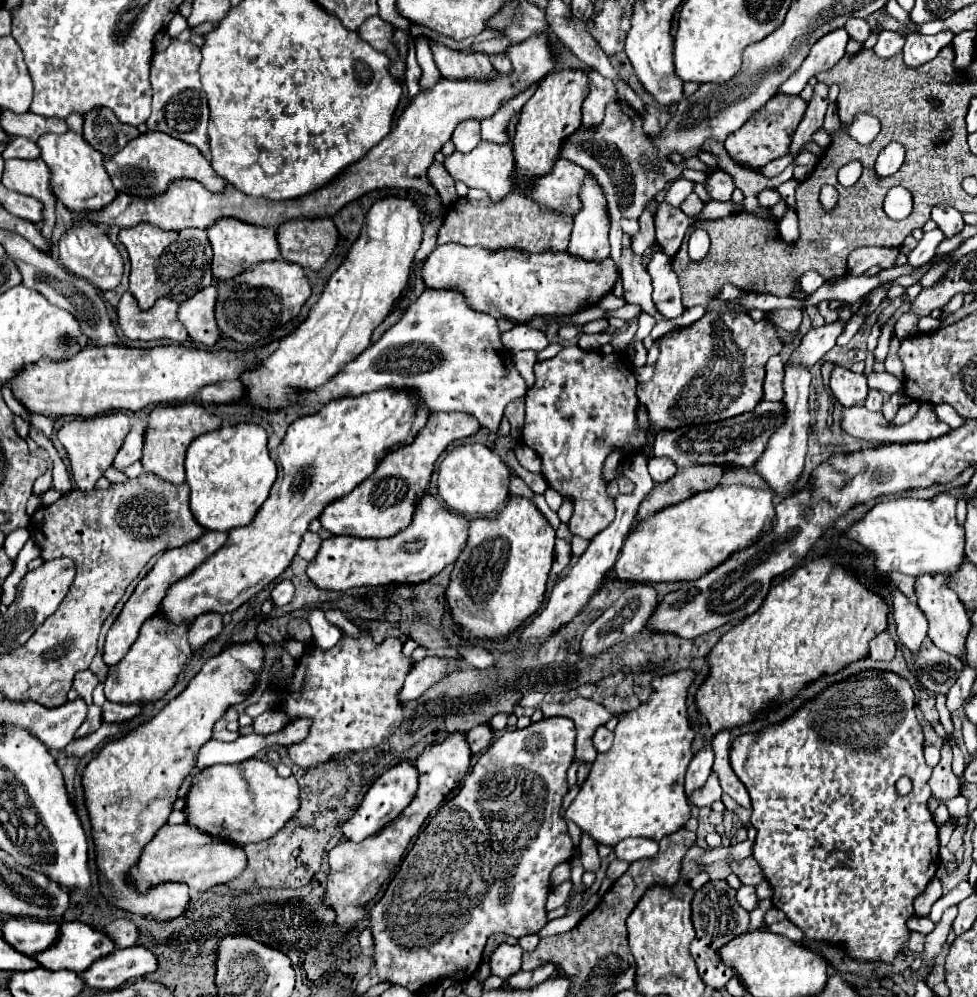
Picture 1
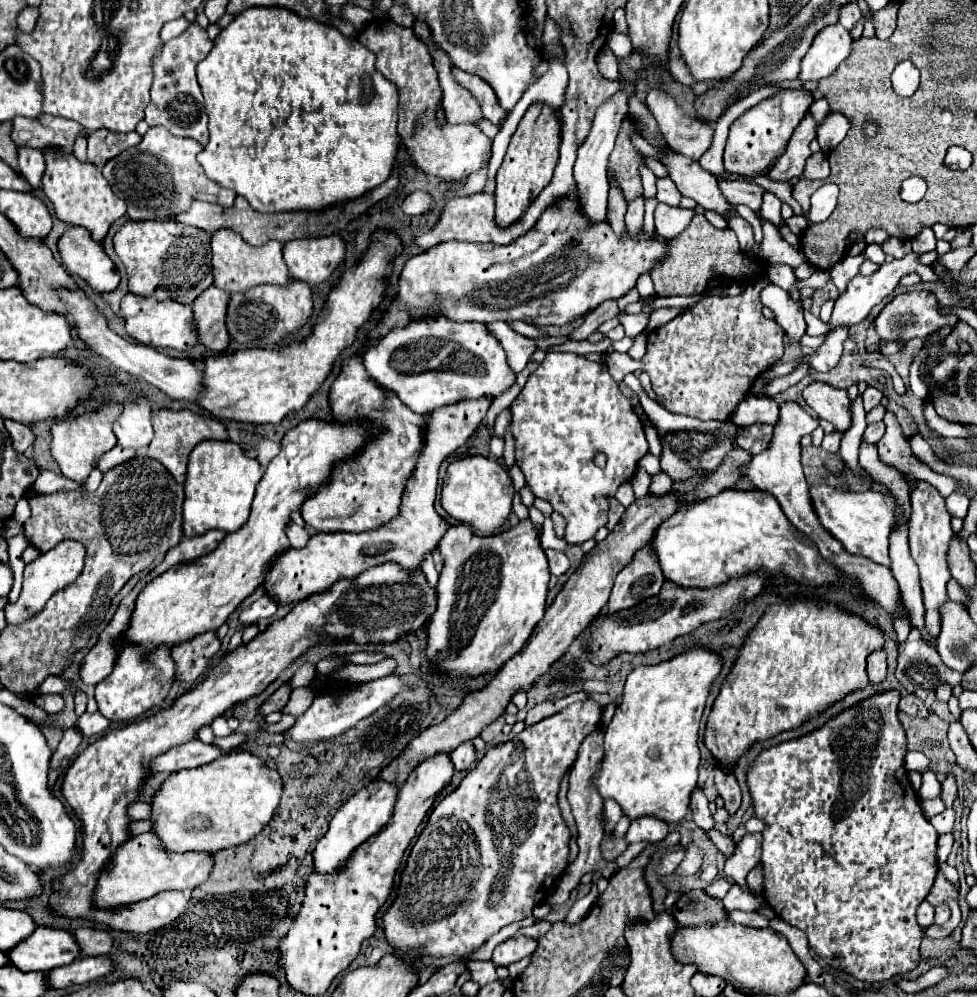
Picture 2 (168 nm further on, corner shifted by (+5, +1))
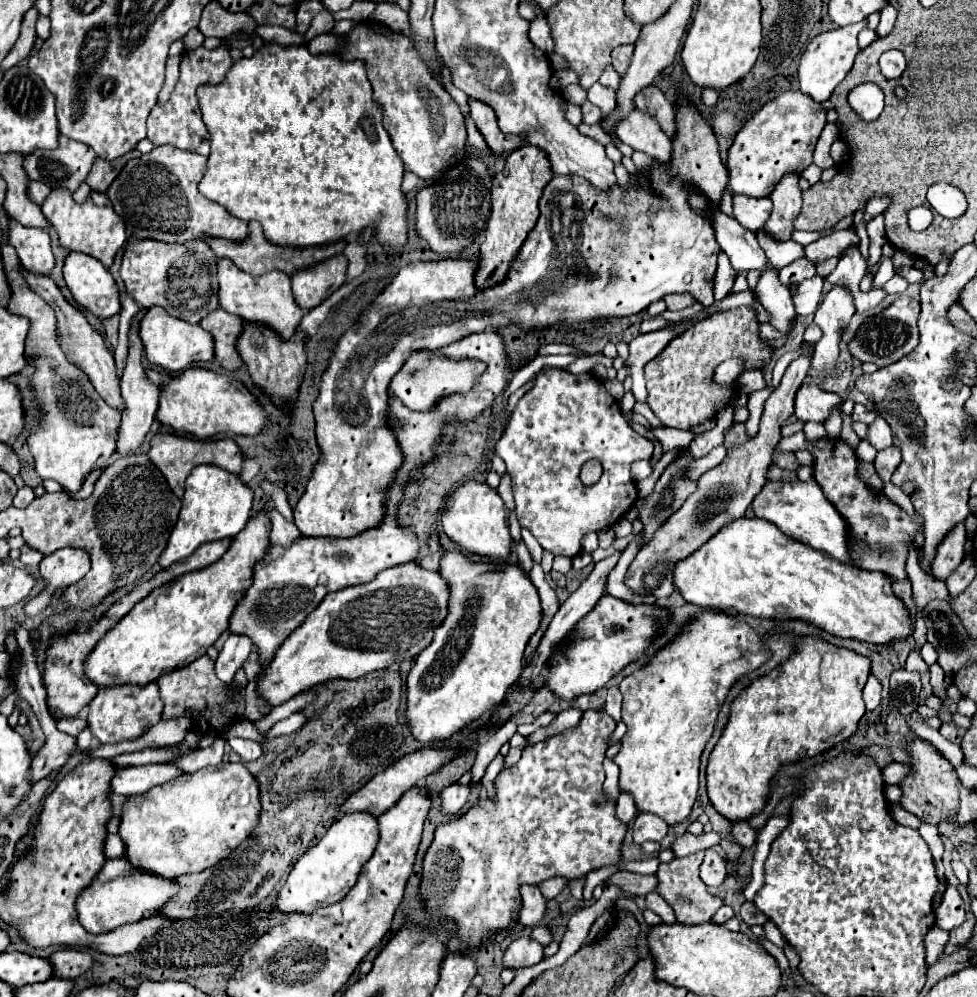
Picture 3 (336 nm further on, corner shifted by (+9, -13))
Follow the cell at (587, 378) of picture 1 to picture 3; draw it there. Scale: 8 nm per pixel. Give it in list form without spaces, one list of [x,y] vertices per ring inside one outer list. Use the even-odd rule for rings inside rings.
[[[543,368],[543,370],[539,372],[539,376],[537,376],[537,380],[535,380],[535,386],[533,386],[525,396],[521,396],[521,400],[515,404],[515,408],[513,408],[513,412],[511,412],[511,416],[509,416],[509,422],[507,422],[507,426],[505,426],[505,432],[503,432],[503,436],[501,436],[501,438],[497,440],[497,444],[495,444],[495,454],[507,464],[507,474],[511,476],[511,482],[513,482],[513,494],[515,494],[515,504],[517,504],[517,510],[515,510],[515,512],[517,512],[517,520],[519,520],[521,528],[527,528],[527,530],[537,538],[537,542],[539,542],[545,550],[553,552],[555,556],[561,554],[561,556],[569,556],[569,558],[573,558],[573,556],[579,554],[581,538],[583,538],[587,532],[601,532],[603,528],[613,526],[619,518],[625,516],[625,512],[629,512],[629,510],[637,504],[637,498],[639,498],[639,496],[637,496],[635,482],[633,482],[633,478],[631,478],[631,462],[641,460],[641,458],[651,458],[651,452],[653,452],[653,444],[651,444],[649,440],[645,440],[643,436],[639,436],[639,434],[625,422],[625,418],[623,418],[623,414],[621,414],[621,408],[619,408],[619,402],[615,402],[615,400],[607,394],[607,390],[605,390],[605,386],[603,386],[603,382],[601,382],[599,378],[595,378],[595,376],[589,374],[589,372],[575,376],[575,374],[565,372],[563,368]],[[589,458],[599,460],[601,466],[603,466],[603,476],[601,476],[599,482],[593,484],[593,486],[585,486],[585,484],[581,484],[581,480],[579,480],[581,466],[583,466]]]

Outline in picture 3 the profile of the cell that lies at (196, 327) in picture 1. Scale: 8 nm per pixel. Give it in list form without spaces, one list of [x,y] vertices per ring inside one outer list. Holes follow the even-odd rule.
[[[219,308],[217,312],[211,312],[201,326],[215,338],[215,360],[221,364],[221,368],[239,370],[243,360],[237,352],[237,340],[243,330],[243,320]]]

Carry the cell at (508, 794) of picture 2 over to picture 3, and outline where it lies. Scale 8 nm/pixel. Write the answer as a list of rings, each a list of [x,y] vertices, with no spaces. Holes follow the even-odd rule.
[[[597,710],[583,712],[579,726],[547,738],[545,742],[527,746],[515,768],[501,770],[495,780],[497,802],[479,800],[465,816],[435,830],[435,840],[423,860],[419,894],[431,916],[455,920],[463,948],[477,946],[485,938],[497,936],[499,928],[515,924],[521,908],[521,884],[529,882],[537,886],[543,880],[557,876],[575,880],[591,870],[617,864],[621,860],[621,844],[627,824],[615,814],[617,802],[607,798],[603,792],[603,760],[613,730],[615,720],[609,714]]]

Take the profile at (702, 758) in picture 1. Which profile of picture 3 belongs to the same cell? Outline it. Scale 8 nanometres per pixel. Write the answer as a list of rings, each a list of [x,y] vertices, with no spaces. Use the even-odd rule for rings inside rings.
[[[707,850],[705,852],[705,860],[701,864],[701,880],[707,884],[707,886],[721,886],[723,880],[727,876],[727,870],[725,870],[725,860],[715,852],[715,850]]]

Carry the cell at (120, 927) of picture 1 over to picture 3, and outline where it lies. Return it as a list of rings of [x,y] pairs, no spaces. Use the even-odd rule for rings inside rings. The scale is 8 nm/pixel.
[[[65,948],[49,956],[49,964],[53,968],[53,978],[63,978],[63,980],[75,980],[83,972],[87,972],[93,964],[93,958],[87,952]]]

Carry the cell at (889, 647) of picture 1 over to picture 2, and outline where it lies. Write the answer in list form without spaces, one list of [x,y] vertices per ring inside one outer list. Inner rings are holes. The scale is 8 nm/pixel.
[[[873,650],[867,658],[867,674],[871,682],[881,682],[885,678],[885,670],[887,670],[887,652],[881,650]]]

